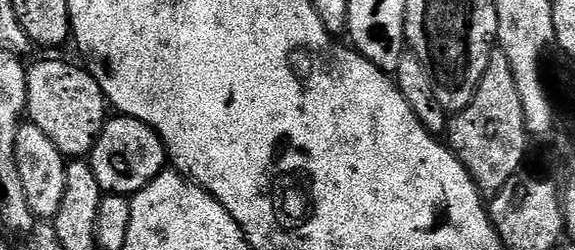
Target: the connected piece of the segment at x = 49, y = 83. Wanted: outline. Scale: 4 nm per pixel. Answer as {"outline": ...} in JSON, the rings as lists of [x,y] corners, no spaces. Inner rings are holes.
{"outline":[[[36,62],[28,66],[28,108],[27,117],[31,125],[42,128],[50,140],[59,148],[61,154],[68,160],[80,160],[91,155],[98,136],[104,130],[104,124],[110,110],[102,88],[88,73],[83,65],[71,66],[68,62]]]}

